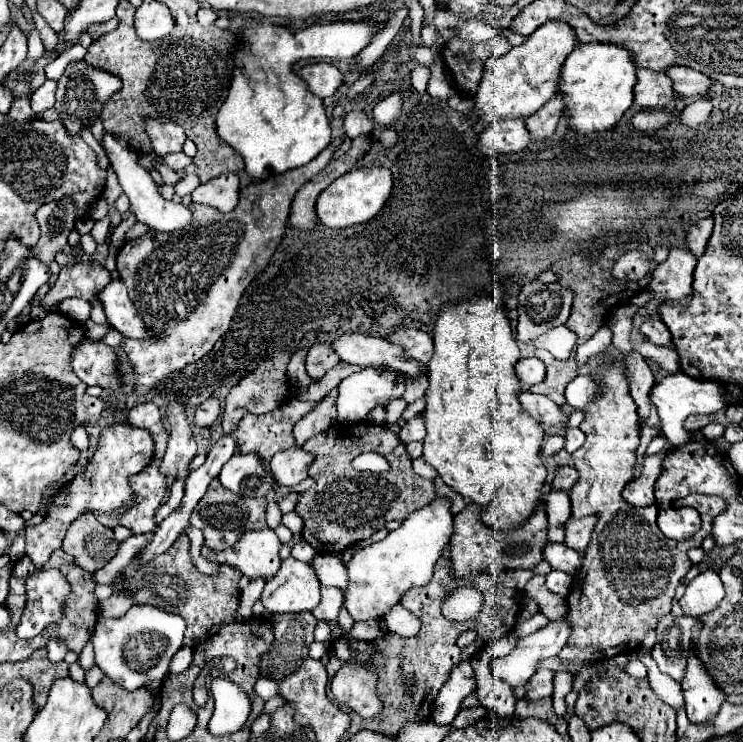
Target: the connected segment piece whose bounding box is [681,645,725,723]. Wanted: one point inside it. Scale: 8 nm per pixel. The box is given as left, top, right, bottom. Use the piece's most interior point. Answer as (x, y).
(703, 698)

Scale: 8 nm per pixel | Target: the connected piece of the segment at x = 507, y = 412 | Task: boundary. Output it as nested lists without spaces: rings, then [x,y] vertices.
[[[493,291],[485,297],[473,297],[471,301],[465,301],[463,305],[451,305],[447,309],[443,309],[437,317],[435,329],[433,329],[433,343],[435,343],[435,353],[429,361],[429,389],[427,389],[427,407],[425,407],[425,427],[427,427],[427,435],[423,439],[423,459],[427,465],[435,467],[439,477],[461,497],[465,497],[467,501],[479,505],[481,511],[481,519],[485,525],[489,525],[491,529],[495,529],[497,533],[505,533],[505,531],[513,531],[519,529],[521,525],[525,525],[525,521],[535,513],[535,509],[541,503],[541,495],[543,495],[543,487],[545,487],[545,477],[547,477],[547,469],[539,457],[539,449],[543,443],[543,427],[531,417],[527,415],[527,411],[521,411],[521,403],[517,403],[517,391],[521,391],[519,387],[519,379],[517,375],[513,375],[513,363],[521,357],[519,355],[519,347],[517,341],[513,339],[513,331],[509,325],[509,319],[505,317],[505,307],[503,307],[504,294],[502,291]]]

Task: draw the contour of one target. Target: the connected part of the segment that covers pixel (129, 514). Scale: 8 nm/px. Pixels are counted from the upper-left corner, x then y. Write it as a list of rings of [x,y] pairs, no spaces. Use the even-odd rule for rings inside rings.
[[[153,459],[141,473],[131,477],[135,491],[133,505],[119,517],[121,525],[133,529],[133,533],[149,533],[155,529],[155,511],[167,493],[167,479],[159,471],[161,459]]]

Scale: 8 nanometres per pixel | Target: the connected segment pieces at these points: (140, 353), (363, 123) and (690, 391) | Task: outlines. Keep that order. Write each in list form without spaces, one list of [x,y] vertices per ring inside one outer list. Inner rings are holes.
[[[327,147],[311,163],[263,181],[261,189],[257,183],[243,187],[239,205],[227,215],[209,205],[191,203],[189,209],[193,213],[193,223],[189,227],[181,231],[173,231],[173,233],[149,231],[141,235],[139,239],[131,239],[123,243],[117,255],[117,271],[123,283],[127,285],[133,305],[137,307],[141,319],[145,321],[145,327],[153,333],[153,339],[141,339],[141,341],[123,339],[123,345],[121,345],[121,349],[127,353],[129,363],[135,371],[133,389],[139,397],[147,395],[149,389],[159,379],[167,377],[173,371],[181,371],[189,363],[199,361],[205,353],[211,351],[215,341],[229,329],[229,323],[235,315],[241,295],[245,293],[249,283],[267,267],[271,255],[275,253],[275,249],[279,247],[283,239],[293,195],[303,183],[307,183],[313,175],[317,175],[331,161],[331,153],[333,153],[333,147]]]
[[[353,109],[343,117],[343,127],[351,139],[359,135],[369,135],[373,129],[373,121],[361,109]]]
[[[677,373],[677,375],[667,375],[663,377],[659,383],[653,385],[653,389],[649,391],[649,401],[657,407],[659,413],[659,421],[661,421],[661,431],[663,435],[669,439],[669,443],[673,447],[681,447],[681,443],[689,441],[689,431],[685,431],[683,421],[691,415],[691,413],[717,413],[721,409],[727,409],[727,401],[725,401],[725,391],[717,381],[701,381],[701,379],[693,379],[685,373]]]

